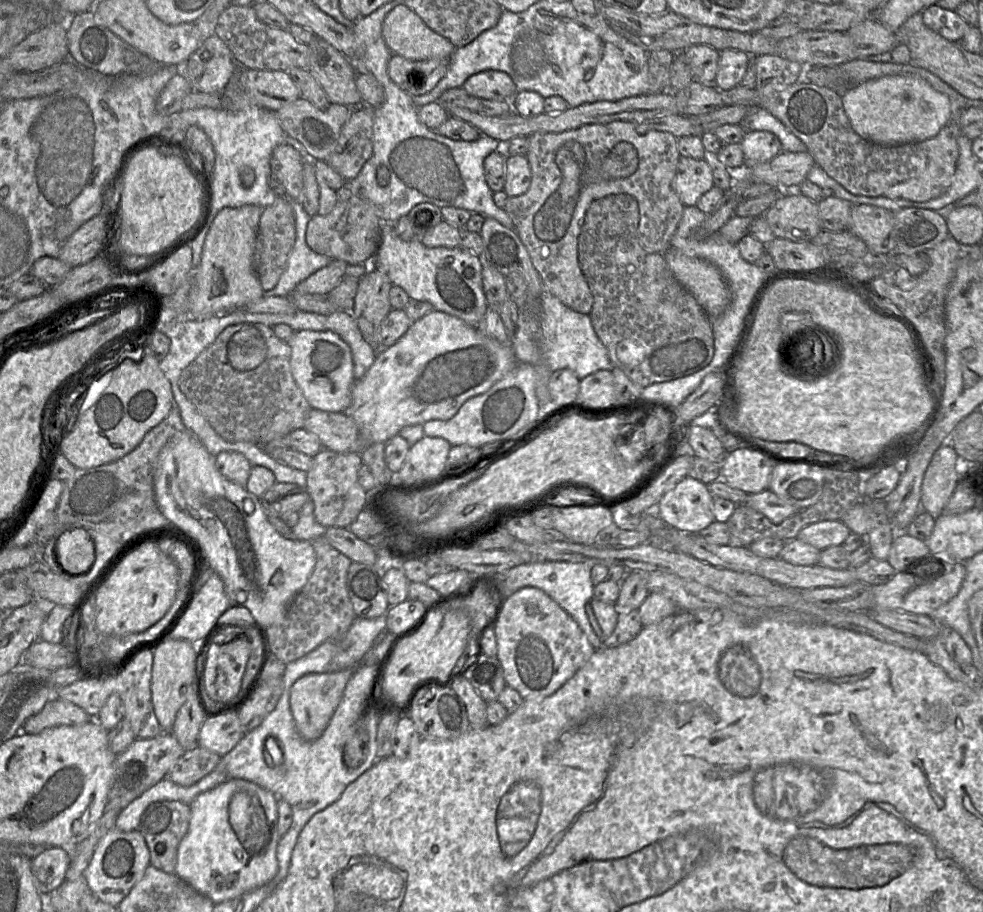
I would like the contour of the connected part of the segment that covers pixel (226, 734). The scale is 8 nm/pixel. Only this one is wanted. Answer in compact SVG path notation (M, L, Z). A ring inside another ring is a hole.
M238 712L206 717L198 734L198 745L221 757L230 752L244 736Z

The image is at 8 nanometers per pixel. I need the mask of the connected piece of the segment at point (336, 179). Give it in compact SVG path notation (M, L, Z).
M316 161L314 169L320 191L318 214L325 216L333 210L338 192L346 181L325 161Z

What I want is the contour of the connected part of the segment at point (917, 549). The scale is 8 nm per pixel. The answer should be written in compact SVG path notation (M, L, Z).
M903 532L894 538L886 561L896 572L904 572L929 554L930 551L926 543Z

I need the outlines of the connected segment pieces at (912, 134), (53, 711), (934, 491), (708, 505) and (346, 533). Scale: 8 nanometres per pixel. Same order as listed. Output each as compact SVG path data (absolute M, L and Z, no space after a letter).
M883 76L838 93L842 93L844 111L853 130L863 139L884 146L931 138L949 124L954 116L954 105L949 97L917 77Z
M52 698L44 707L29 717L22 726L21 732L37 734L48 727L61 725L80 725L91 717L81 707L65 700Z
M949 443L933 454L922 481L920 512L927 512L934 519L942 514L959 483L957 458Z
M689 476L661 498L655 513L681 532L699 533L716 521L713 495L706 484Z
M328 527L323 536L352 562L375 565L377 556L374 548L354 535L348 527Z

